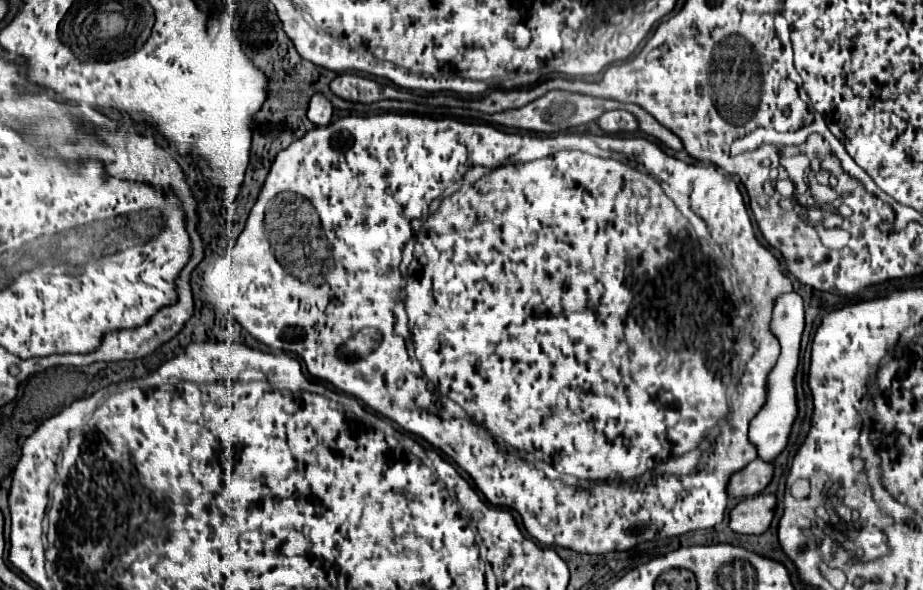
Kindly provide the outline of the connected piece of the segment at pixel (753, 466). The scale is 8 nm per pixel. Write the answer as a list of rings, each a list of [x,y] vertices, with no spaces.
[[[762,458],[752,460],[746,468],[738,470],[730,478],[730,496],[732,498],[742,498],[742,496],[752,496],[762,492],[774,474],[772,462],[764,462]]]

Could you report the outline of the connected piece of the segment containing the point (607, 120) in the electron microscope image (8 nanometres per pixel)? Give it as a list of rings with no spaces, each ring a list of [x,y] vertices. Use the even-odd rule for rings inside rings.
[[[612,110],[600,116],[598,120],[600,128],[608,134],[618,134],[618,132],[636,132],[638,130],[638,120],[634,114],[626,110]]]

